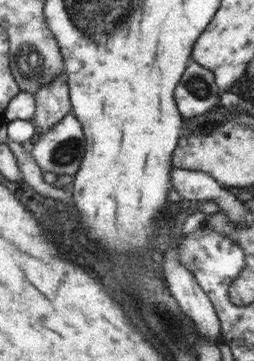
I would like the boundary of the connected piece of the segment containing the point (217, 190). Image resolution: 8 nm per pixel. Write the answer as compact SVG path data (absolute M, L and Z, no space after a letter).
M172 169L172 184L177 195L189 201L214 201L224 190L224 186L207 173L186 169Z

